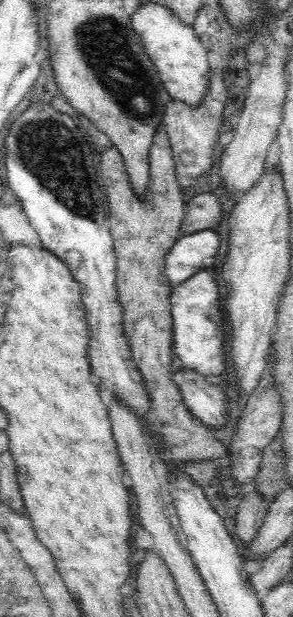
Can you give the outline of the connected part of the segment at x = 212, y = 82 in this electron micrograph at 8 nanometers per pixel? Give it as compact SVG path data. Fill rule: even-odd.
M210 67L209 84L200 102L187 104L187 102L173 98L166 102L163 123L175 160L176 178L182 191L187 195L193 193L191 184L194 184L195 179L206 174L212 166L212 148L220 135L219 128L222 124L222 110L224 110L226 94L228 94L228 89L226 89L222 73Z

